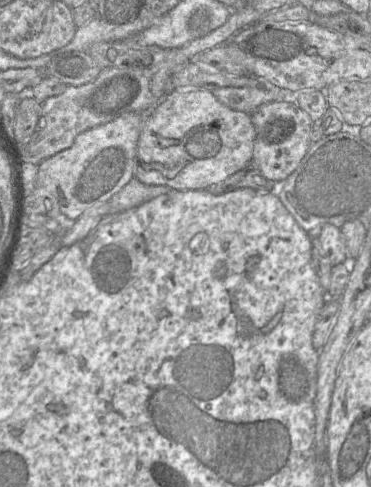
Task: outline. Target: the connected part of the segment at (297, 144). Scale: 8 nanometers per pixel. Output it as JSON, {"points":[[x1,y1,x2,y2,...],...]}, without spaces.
{"points":[[286,100,265,103,250,115,256,131,250,165,259,169,267,180,272,182,285,180,298,167,312,145,313,121,296,103]]}

